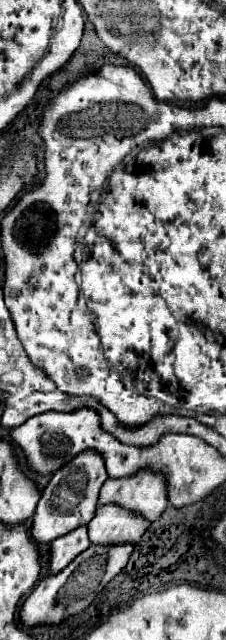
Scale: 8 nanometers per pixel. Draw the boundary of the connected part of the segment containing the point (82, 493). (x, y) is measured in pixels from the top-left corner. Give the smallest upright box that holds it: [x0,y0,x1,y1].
[30,451,108,543]

